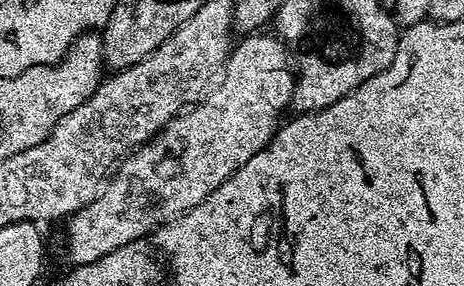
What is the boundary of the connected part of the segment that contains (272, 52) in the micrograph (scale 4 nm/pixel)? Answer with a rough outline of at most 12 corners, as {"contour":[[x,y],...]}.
{"contour":[[241,37],[204,97],[67,219],[90,264],[202,204],[292,106],[289,51]]}

